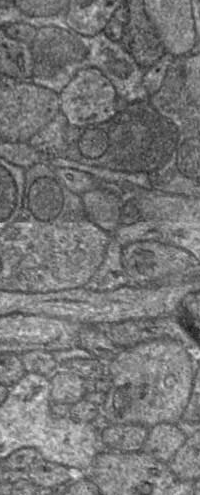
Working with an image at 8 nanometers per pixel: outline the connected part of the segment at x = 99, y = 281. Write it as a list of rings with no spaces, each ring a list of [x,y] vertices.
[[[111,237],[102,264],[84,287],[103,292],[129,285],[130,280],[122,265],[122,250],[123,246]]]

